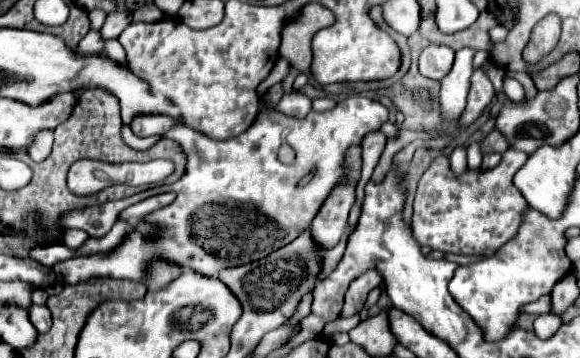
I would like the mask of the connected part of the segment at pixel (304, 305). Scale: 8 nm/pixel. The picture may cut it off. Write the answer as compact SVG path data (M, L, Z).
M307 293L303 296L299 303L294 315L286 321L287 325L299 323L304 317L306 317L311 311L312 293Z

